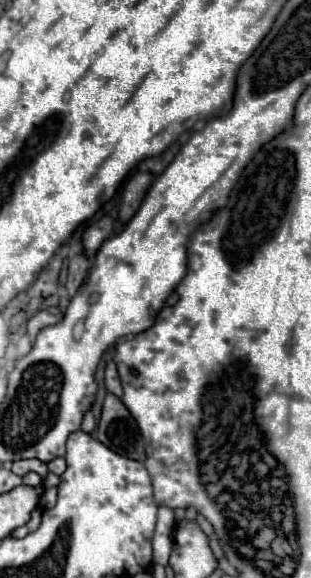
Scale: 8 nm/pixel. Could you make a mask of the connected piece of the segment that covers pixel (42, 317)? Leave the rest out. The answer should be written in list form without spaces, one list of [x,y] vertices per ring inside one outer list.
[[[39,311],[39,313],[35,313],[35,315],[29,319],[29,323],[27,323],[27,333],[29,333],[31,341],[35,339],[35,335],[37,335],[43,327],[47,327],[47,325],[55,325],[57,321],[59,321],[59,317],[51,315],[49,311]]]

